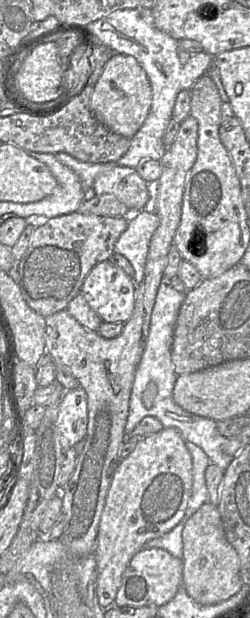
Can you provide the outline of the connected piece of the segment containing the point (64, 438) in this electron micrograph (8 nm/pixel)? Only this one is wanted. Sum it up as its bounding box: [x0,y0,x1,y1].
[58,387,87,450]

